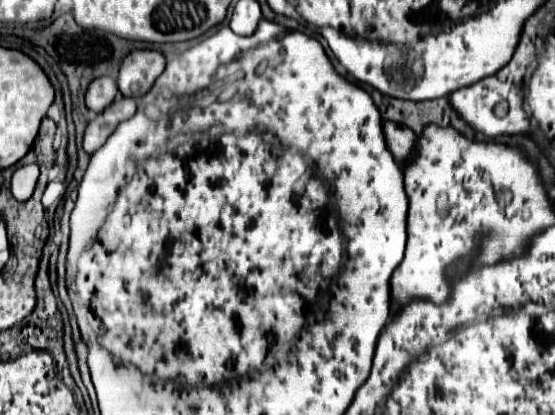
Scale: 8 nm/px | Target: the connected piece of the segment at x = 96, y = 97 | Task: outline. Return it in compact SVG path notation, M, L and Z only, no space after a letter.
M96 78L86 92L86 106L94 112L102 112L102 108L108 108L118 94L118 84L114 78Z

